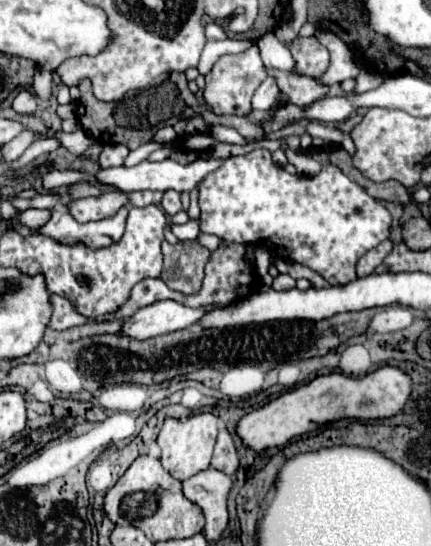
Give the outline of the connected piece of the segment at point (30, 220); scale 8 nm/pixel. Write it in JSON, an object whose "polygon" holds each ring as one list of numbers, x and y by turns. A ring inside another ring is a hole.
{"polygon":[[30,208,30,210,24,210,24,212,18,212,18,220,24,226,36,230,36,226,42,226,48,220,48,214,50,214,50,210,34,210,34,208]]}

